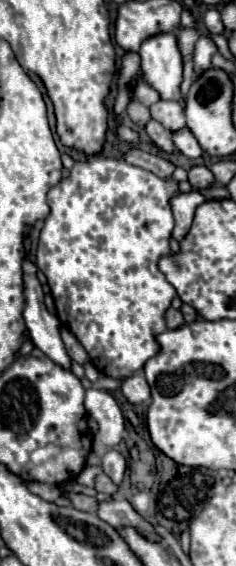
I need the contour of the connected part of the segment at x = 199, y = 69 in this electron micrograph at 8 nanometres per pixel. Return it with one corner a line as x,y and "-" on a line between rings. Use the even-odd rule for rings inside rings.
208,33
200,35
198,43
196,43
196,49
194,49
194,73
200,75
204,73
206,69
210,69
210,59
212,55
218,51
216,43
210,39

